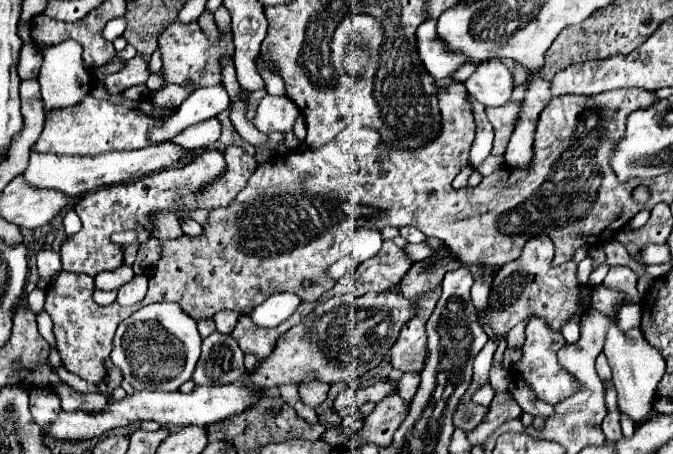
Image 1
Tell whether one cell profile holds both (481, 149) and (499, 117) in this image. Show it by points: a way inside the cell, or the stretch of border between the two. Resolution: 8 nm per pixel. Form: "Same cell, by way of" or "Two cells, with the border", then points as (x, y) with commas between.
Two cells, with the border (486, 107), (487, 118), (489, 119), (489, 122), (492, 124), (492, 127), (494, 128), (494, 142), (492, 145), (491, 154)

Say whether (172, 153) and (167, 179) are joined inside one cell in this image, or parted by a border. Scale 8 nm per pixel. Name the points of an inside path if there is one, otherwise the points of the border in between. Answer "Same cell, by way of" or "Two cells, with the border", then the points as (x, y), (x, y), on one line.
Two cells, with the border (89, 193), (115, 184), (127, 183), (132, 181), (132, 179), (139, 179), (141, 176), (170, 167), (179, 166), (183, 162), (191, 160), (194, 156)

